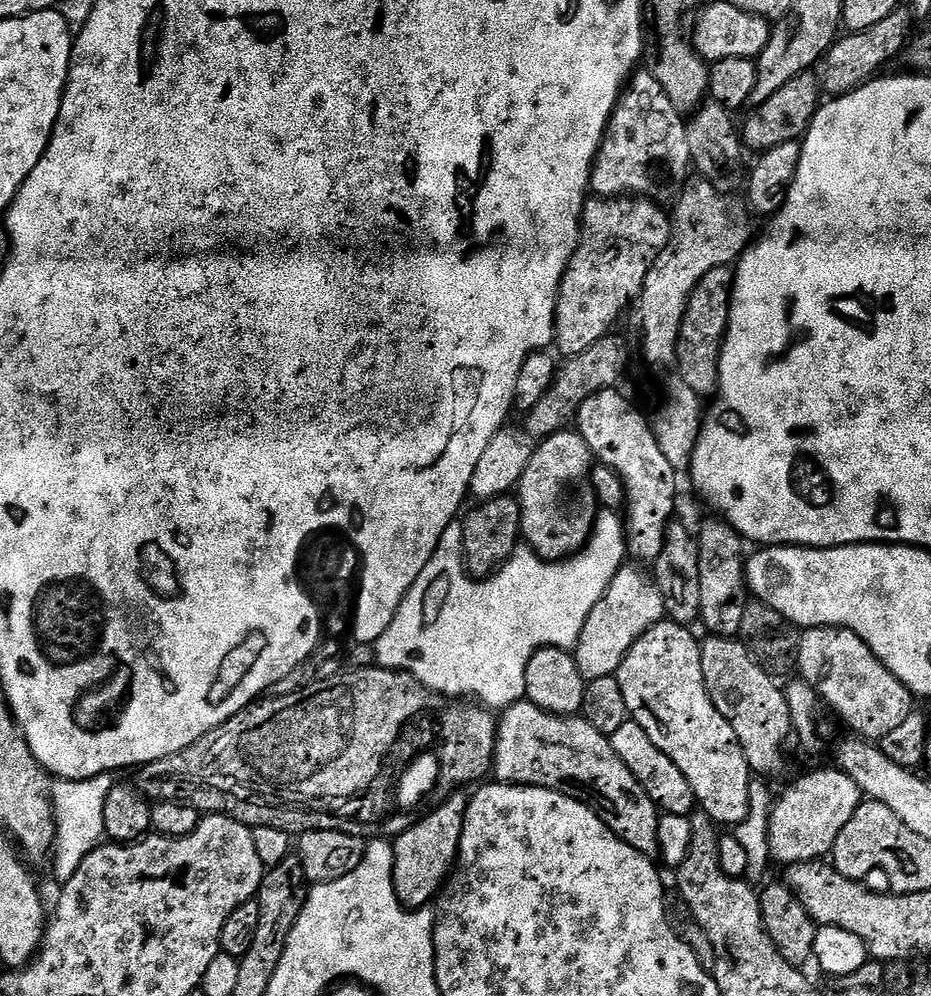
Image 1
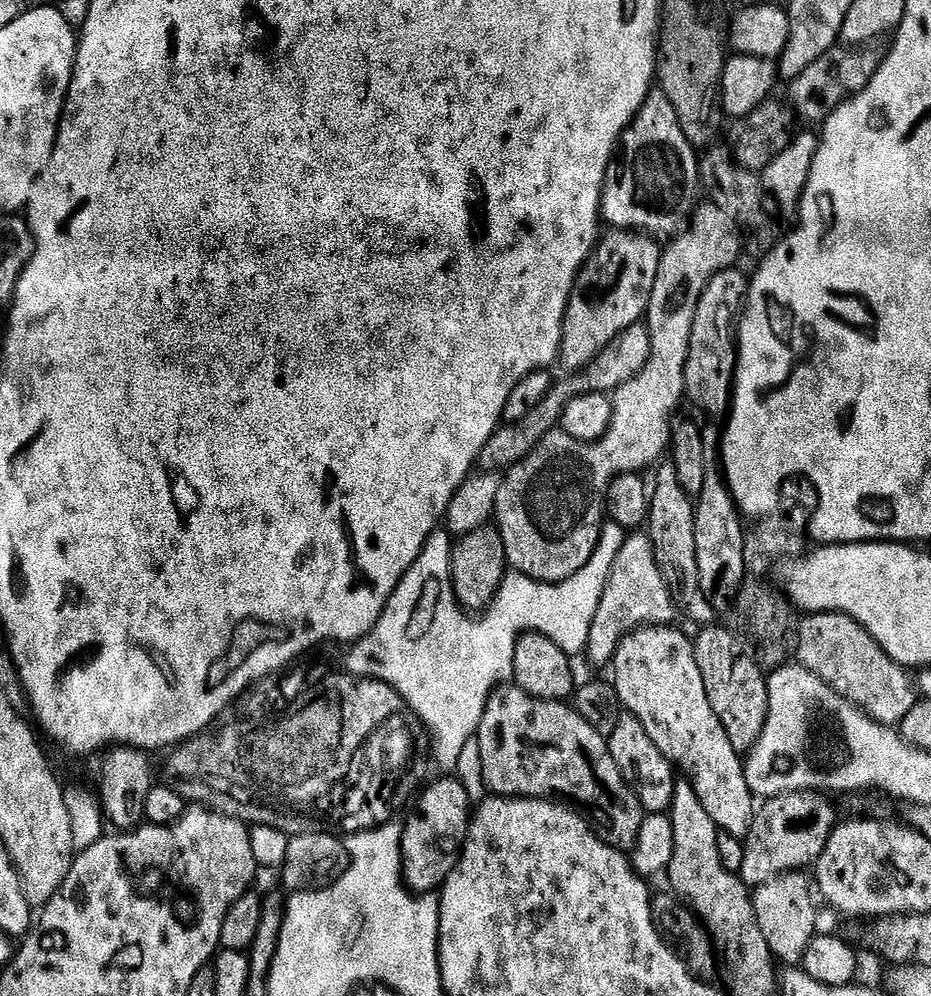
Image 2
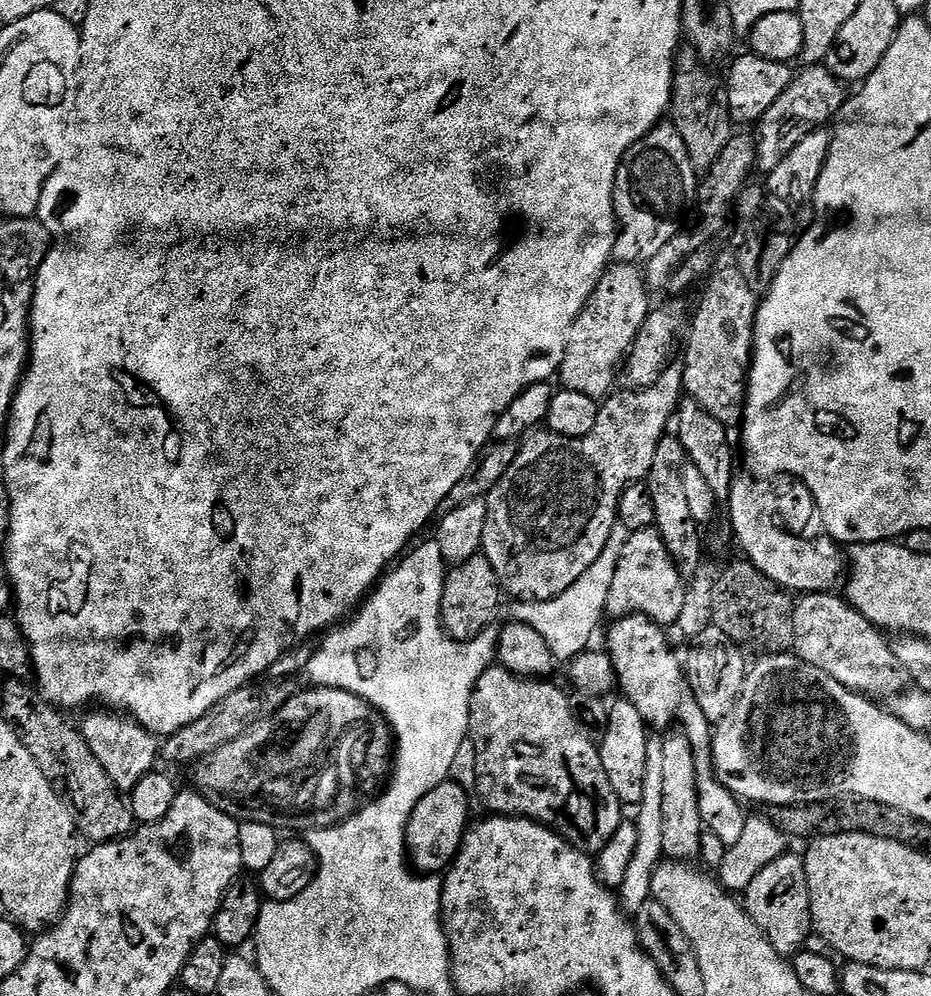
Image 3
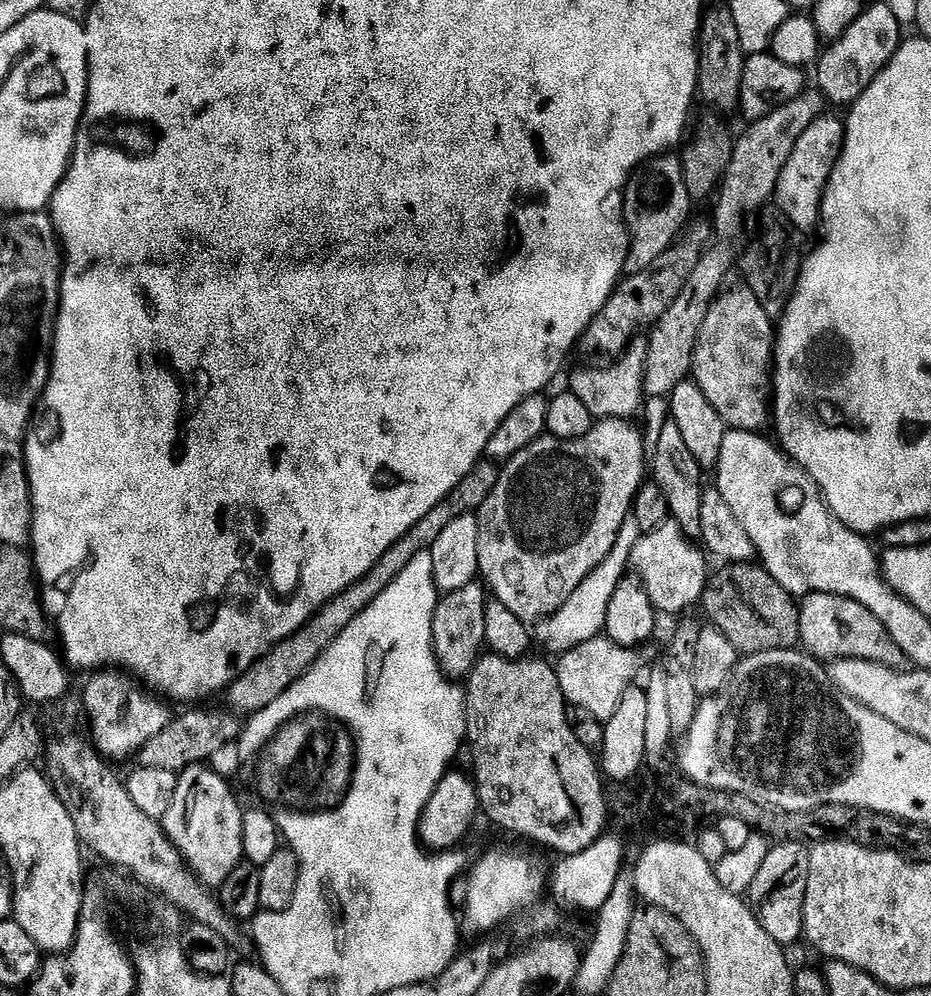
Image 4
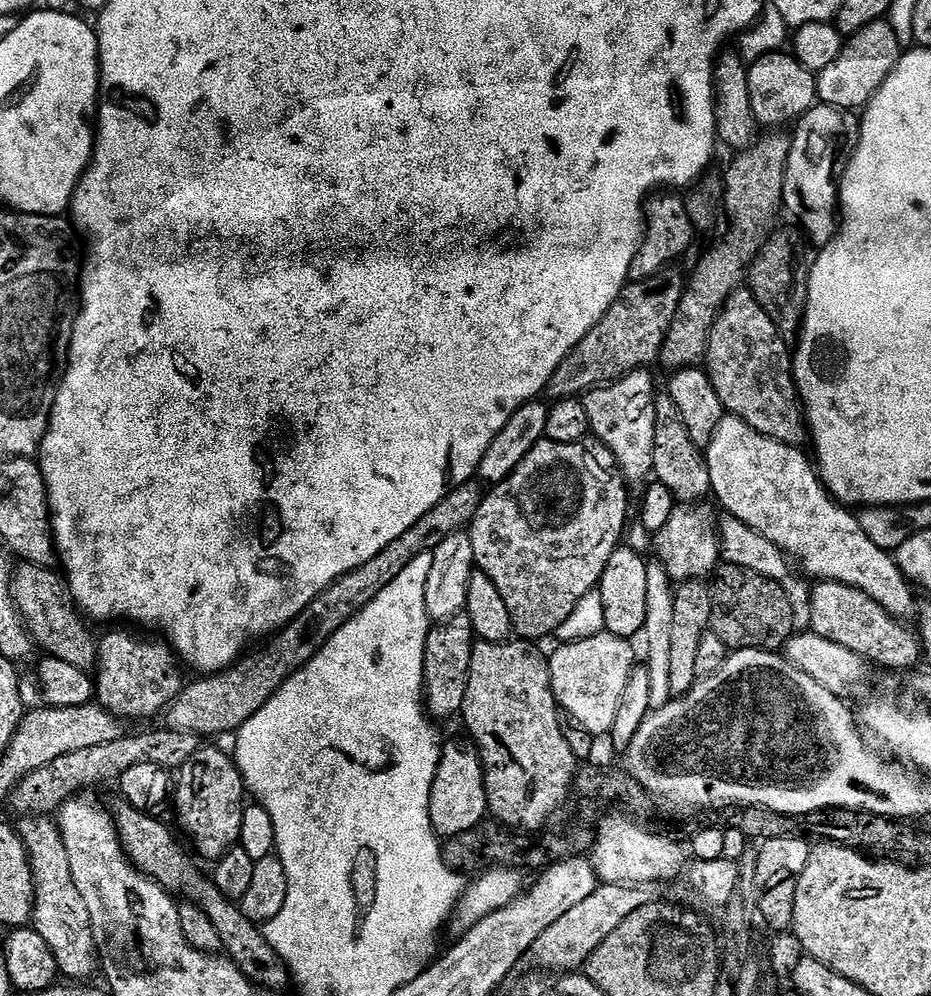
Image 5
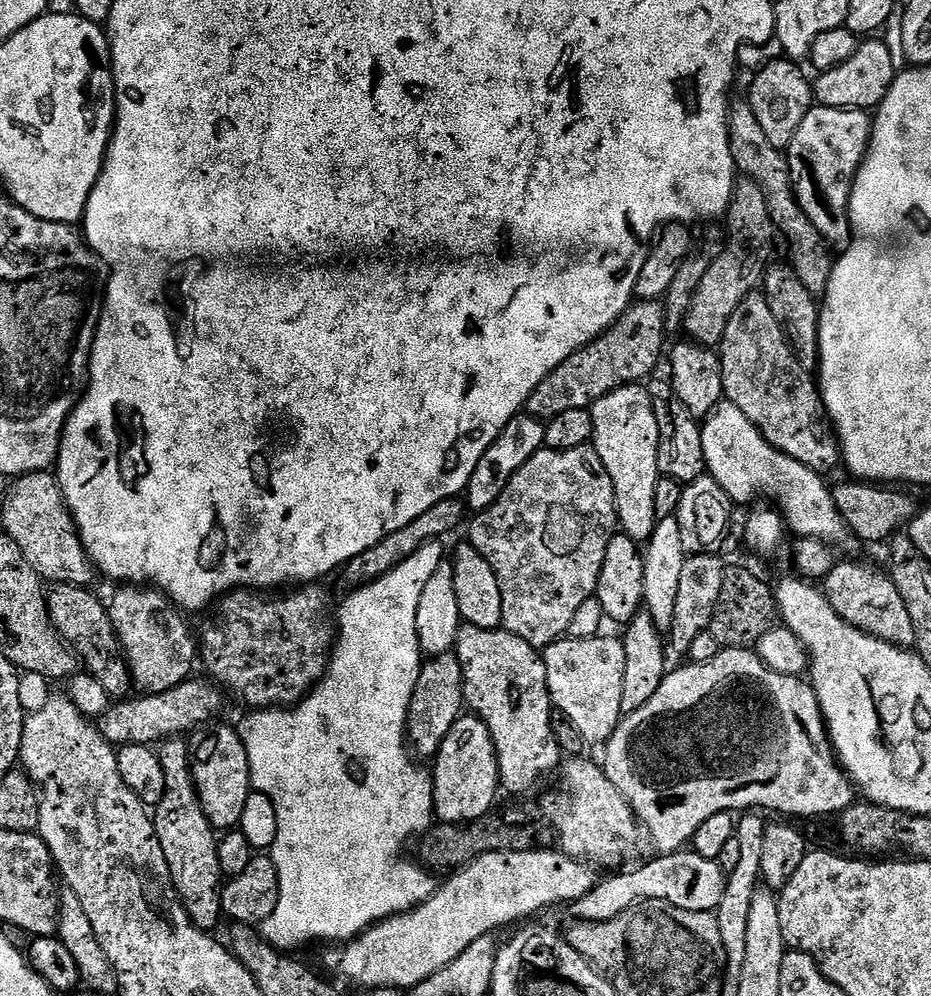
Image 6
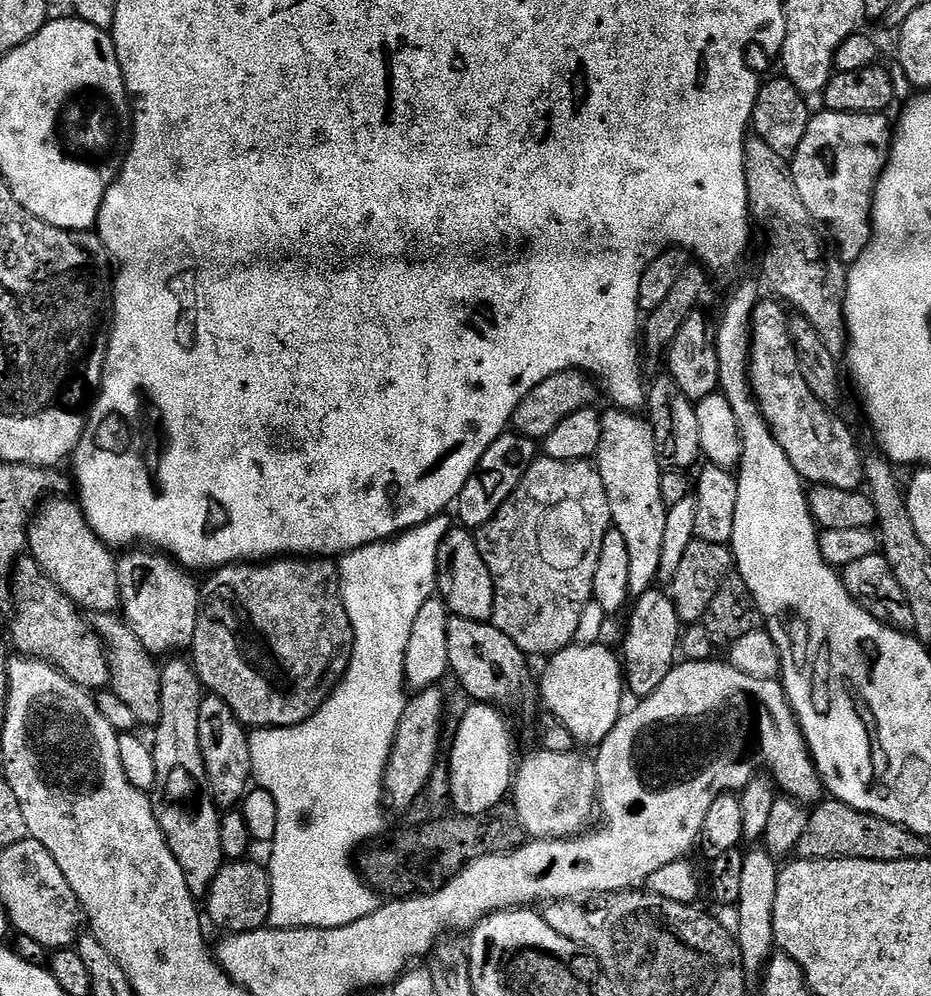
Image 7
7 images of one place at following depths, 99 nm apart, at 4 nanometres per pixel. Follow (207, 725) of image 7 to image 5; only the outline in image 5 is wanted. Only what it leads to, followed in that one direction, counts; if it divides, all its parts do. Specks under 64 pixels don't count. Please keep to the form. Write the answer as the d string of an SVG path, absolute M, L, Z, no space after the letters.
M201 746L189 761L178 769L178 779L174 784L174 808L180 815L180 824L192 835L196 848L209 862L221 860L231 848L237 847L242 834L242 814L246 807L244 779L235 759L220 748Z

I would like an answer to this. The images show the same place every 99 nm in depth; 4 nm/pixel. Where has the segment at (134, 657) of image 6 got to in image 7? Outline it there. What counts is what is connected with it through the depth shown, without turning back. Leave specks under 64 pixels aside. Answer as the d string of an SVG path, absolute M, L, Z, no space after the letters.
M160 550L125 551L116 561L116 569L120 579L122 619L130 630L134 630L138 642L142 642L142 646L146 646L146 650L157 658L183 653L180 652L183 648L184 651L191 649L202 603L202 588L197 577L189 569L182 567L171 556Z

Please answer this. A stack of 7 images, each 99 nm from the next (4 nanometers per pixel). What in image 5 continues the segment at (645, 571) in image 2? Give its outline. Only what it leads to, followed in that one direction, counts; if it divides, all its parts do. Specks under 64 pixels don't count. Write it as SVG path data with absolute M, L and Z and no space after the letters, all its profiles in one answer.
M708 502L679 505L674 514L670 514L670 522L666 522L661 532L655 533L655 555L661 564L668 566L668 573L673 582L703 581L711 577L721 563L718 512L710 505Z

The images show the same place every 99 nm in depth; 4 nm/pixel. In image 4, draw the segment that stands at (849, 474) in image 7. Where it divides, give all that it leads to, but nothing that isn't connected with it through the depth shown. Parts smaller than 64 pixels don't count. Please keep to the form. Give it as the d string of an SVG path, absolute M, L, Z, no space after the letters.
M743 278L729 279L712 299L706 322L702 322L690 373L698 390L702 390L710 406L722 414L729 429L763 433L764 427L773 423L772 370L775 355L776 328L773 317L762 310L758 294L750 290Z

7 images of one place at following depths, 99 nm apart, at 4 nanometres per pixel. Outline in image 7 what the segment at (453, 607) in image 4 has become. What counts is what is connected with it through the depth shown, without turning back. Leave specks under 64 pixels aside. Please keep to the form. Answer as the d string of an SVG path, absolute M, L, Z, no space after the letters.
M443 687L422 688L404 705L402 722L394 738L388 769L384 775L384 795L387 803L396 812L404 812L416 804L423 792L429 791L432 777L437 775L436 759L440 756L440 735L444 732Z

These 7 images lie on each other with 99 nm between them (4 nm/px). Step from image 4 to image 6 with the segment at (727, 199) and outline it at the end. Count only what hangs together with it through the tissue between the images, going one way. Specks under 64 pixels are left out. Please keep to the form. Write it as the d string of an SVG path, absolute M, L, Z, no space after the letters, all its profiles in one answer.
M747 178L741 179L736 191L732 193L732 205L726 213L727 220L732 226L727 244L699 283L683 325L683 331L688 332L689 341L710 349L715 349L722 342L726 326L730 326L730 318L734 318L734 310L742 306L751 292L757 291L770 264L768 259L772 256L772 239L777 239L778 236L778 229L772 222L770 206L766 202L766 194L753 180Z

